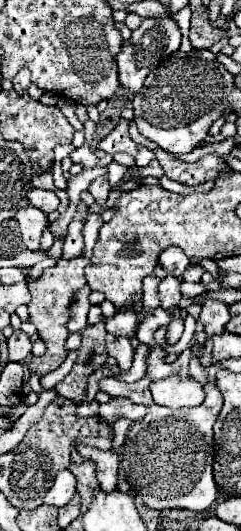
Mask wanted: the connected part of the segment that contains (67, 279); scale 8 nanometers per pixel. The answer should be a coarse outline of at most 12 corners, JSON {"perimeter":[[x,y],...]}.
{"perimeter":[[59,259],[29,283],[31,323],[47,345],[39,379],[65,357],[67,321],[89,259]]}

